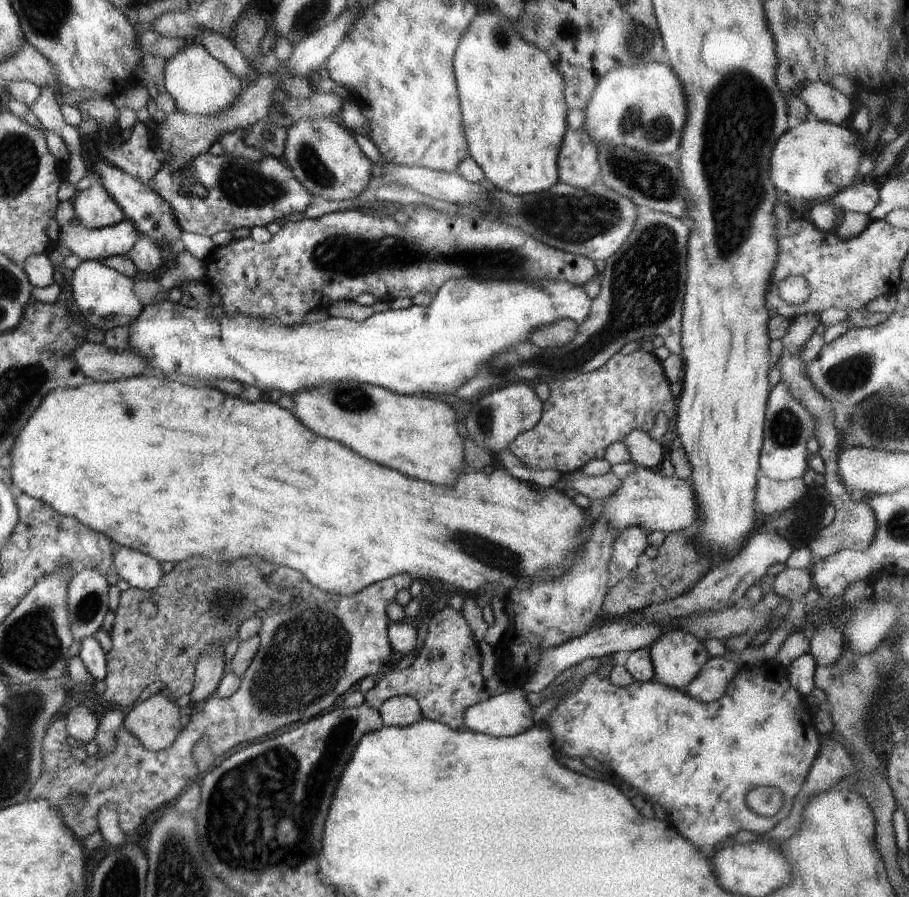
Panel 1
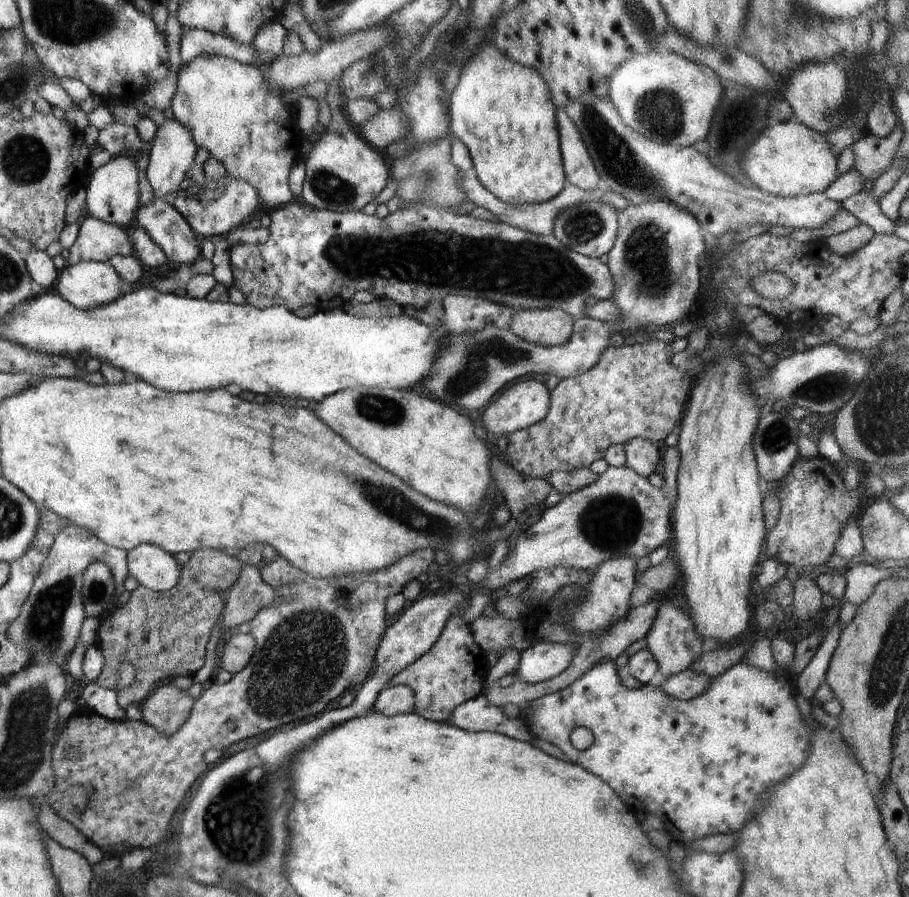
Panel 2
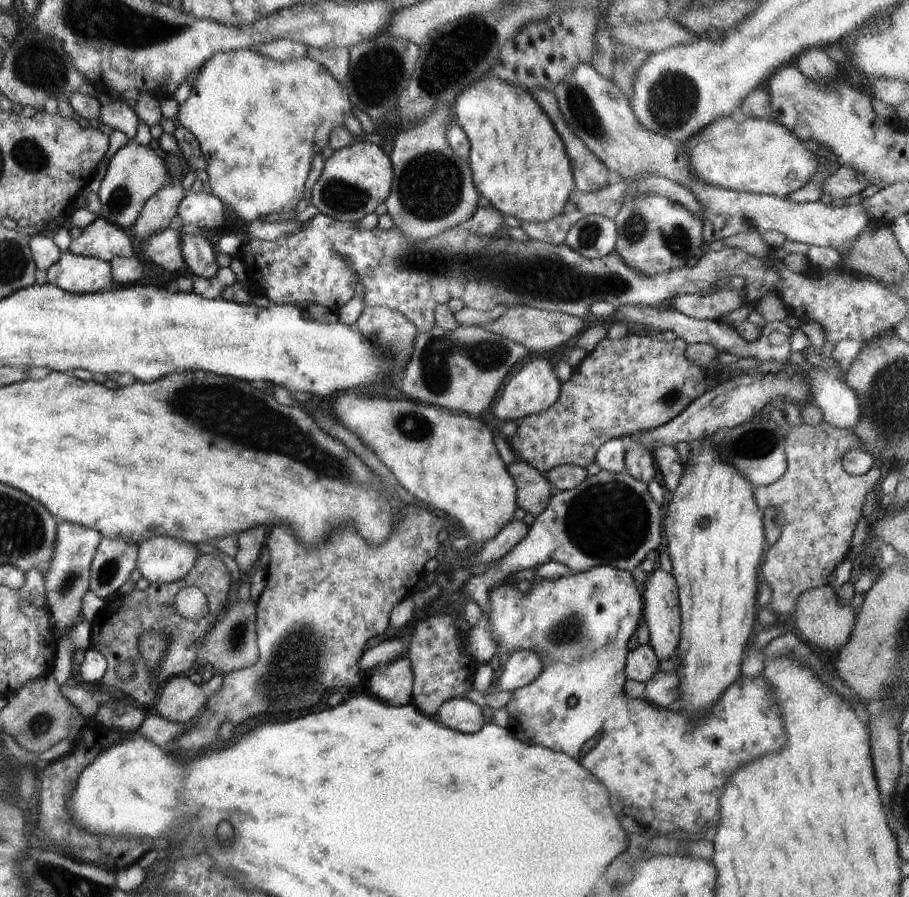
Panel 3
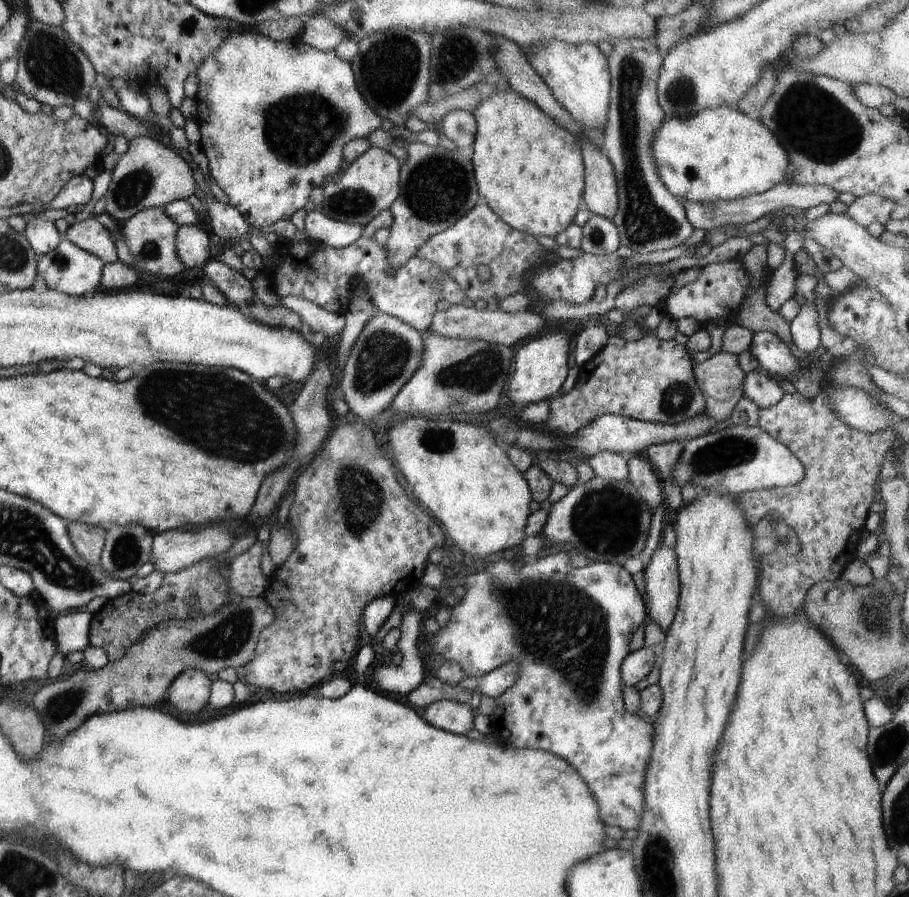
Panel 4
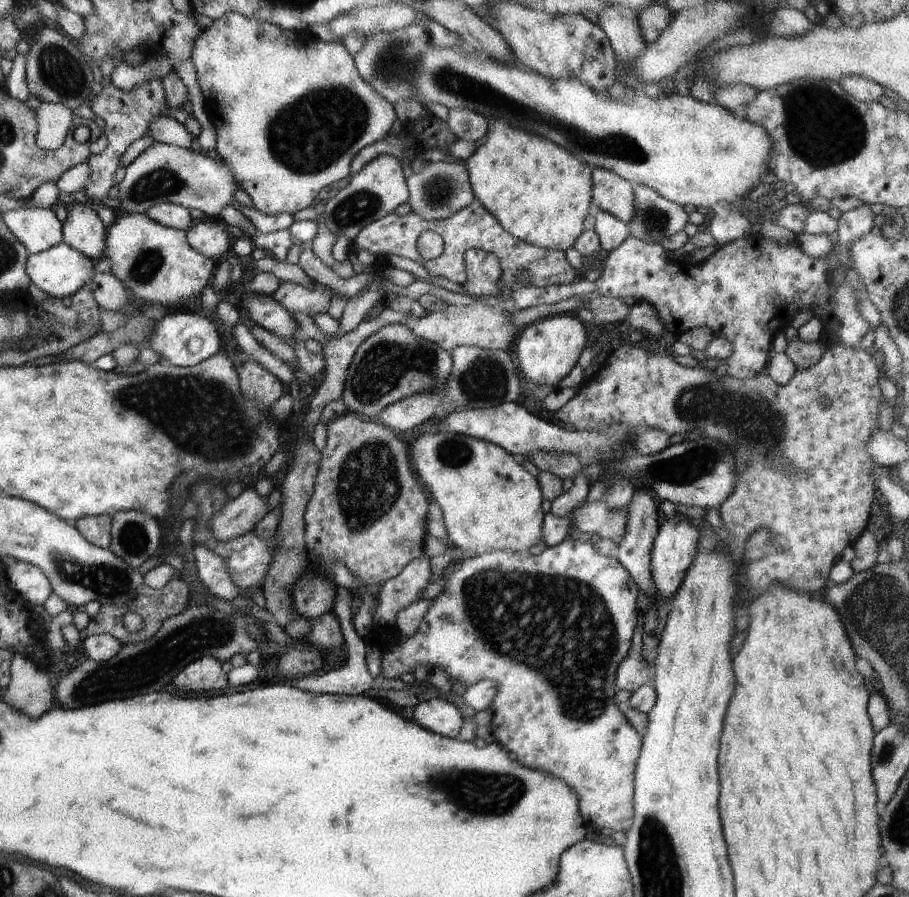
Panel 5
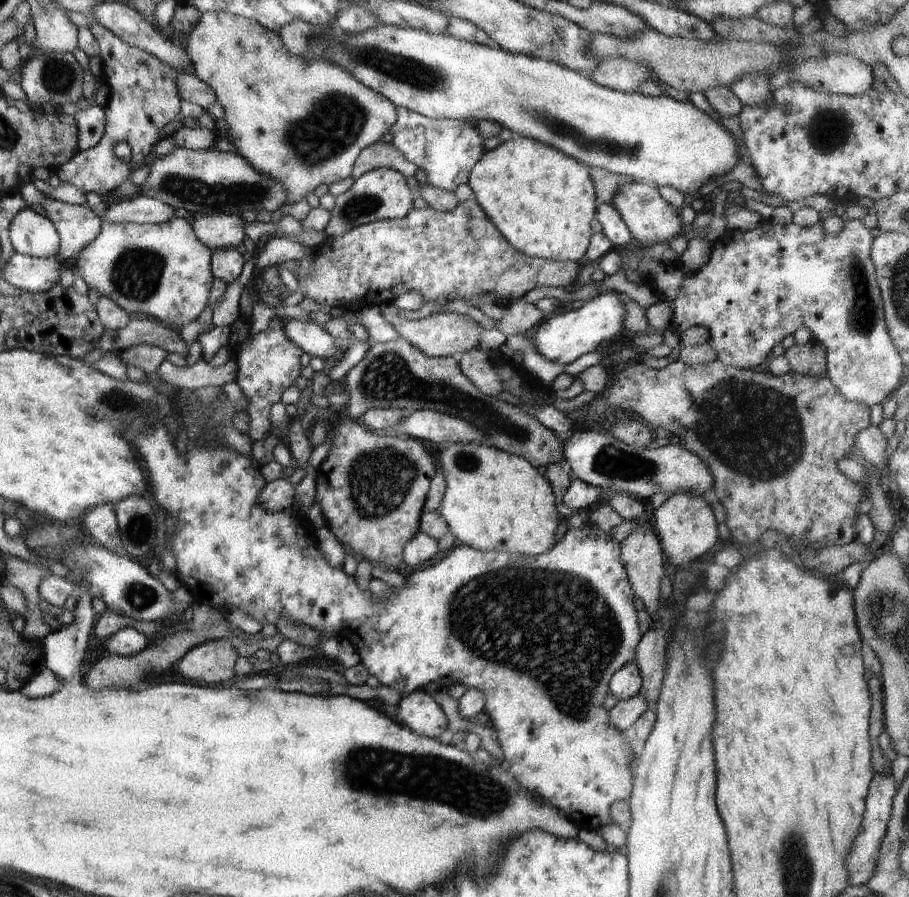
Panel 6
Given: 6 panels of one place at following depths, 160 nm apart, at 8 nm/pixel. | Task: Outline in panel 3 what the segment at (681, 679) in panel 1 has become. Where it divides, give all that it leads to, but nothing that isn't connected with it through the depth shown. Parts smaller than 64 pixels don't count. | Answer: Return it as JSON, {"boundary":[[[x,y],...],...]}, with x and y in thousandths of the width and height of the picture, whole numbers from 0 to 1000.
{"boundary":[[[729,635],[717,638],[710,651],[707,667],[707,691],[714,702],[714,719],[719,724],[726,736],[735,736],[746,725],[748,711],[748,680],[746,680],[746,656],[739,647],[739,640]]]}

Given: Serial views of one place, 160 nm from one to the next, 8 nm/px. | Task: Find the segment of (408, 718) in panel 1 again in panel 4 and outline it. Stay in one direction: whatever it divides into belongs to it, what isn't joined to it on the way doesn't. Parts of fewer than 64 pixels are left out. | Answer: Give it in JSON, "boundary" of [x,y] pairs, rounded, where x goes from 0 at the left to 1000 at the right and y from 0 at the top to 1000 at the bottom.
{"boundary":[[[449,681],[444,686],[439,698],[441,710],[436,719],[431,735],[427,739],[415,742],[409,749],[409,760],[414,763],[416,771],[444,780],[450,777],[457,767],[460,767],[466,760],[469,754],[468,740],[460,726],[462,713],[460,709],[462,709],[462,699],[464,698],[465,689],[466,686],[455,681]]]}

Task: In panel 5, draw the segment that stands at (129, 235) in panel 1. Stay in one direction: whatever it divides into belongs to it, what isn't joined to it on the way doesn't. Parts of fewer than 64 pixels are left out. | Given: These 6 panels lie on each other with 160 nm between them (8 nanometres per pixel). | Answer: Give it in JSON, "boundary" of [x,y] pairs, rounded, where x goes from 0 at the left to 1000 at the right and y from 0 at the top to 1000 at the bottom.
{"boundary":[[[88,226],[72,230],[75,236],[69,252],[69,270],[100,288],[105,293],[114,289],[118,254],[107,236]]]}

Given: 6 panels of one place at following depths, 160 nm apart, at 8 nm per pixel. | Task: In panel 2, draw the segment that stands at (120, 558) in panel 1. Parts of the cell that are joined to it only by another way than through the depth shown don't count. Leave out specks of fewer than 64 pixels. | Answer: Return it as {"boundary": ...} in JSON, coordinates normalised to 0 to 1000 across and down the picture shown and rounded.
{"boundary":[[[152,608],[139,618],[142,640],[156,653],[168,659],[184,659],[197,648],[199,633],[179,611]]]}

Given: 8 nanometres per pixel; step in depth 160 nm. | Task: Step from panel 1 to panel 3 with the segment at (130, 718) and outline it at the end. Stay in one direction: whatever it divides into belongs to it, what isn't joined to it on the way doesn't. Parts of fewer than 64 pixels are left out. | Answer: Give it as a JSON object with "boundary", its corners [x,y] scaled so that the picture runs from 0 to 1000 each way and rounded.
{"boundary":[[[196,753],[186,756],[176,771],[176,778],[172,783],[172,794],[179,802],[188,806],[205,808],[208,803],[218,799],[228,781],[228,773],[224,767],[209,759],[206,753]]]}

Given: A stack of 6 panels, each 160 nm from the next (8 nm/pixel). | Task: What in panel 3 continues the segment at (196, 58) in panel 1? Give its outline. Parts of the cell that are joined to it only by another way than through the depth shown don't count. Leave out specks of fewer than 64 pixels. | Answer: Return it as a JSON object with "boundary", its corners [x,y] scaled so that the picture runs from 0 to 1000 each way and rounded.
{"boundary":[[[257,55],[252,56],[245,59],[238,59],[237,61],[233,61],[217,79],[217,87],[216,90],[210,95],[210,101],[209,107],[205,110],[204,115],[197,116],[197,122],[195,125],[195,134],[199,137],[205,145],[209,145],[211,149],[213,149],[213,154],[218,156],[218,161],[220,162],[221,168],[222,168],[222,176],[227,178],[227,193],[229,194],[229,201],[227,205],[227,211],[231,213],[233,216],[238,217],[245,226],[249,226],[250,230],[253,230],[253,232],[257,232],[260,236],[262,237],[262,241],[267,244],[270,249],[276,249],[277,246],[284,246],[284,243],[286,241],[290,241],[293,239],[299,239],[301,236],[310,237],[316,236],[316,234],[325,234],[326,229],[337,216],[340,215],[340,207],[342,203],[340,202],[341,196],[341,190],[348,190],[348,185],[342,182],[345,174],[350,171],[354,169],[354,166],[356,165],[356,162],[362,159],[361,153],[363,149],[363,146],[372,139],[376,139],[378,142],[377,137],[377,129],[381,129],[381,127],[386,127],[386,114],[384,113],[383,104],[381,103],[380,96],[372,94],[370,91],[370,85],[376,86],[373,84],[365,82],[364,80],[361,80],[361,77],[358,77],[351,69],[348,69],[347,67],[343,67],[339,62],[334,62],[332,65],[327,65],[326,67],[320,67],[317,69],[307,70],[304,68],[300,68],[299,66],[296,66],[295,64],[289,64],[288,61],[285,61],[283,58],[276,57],[275,55]]]}

